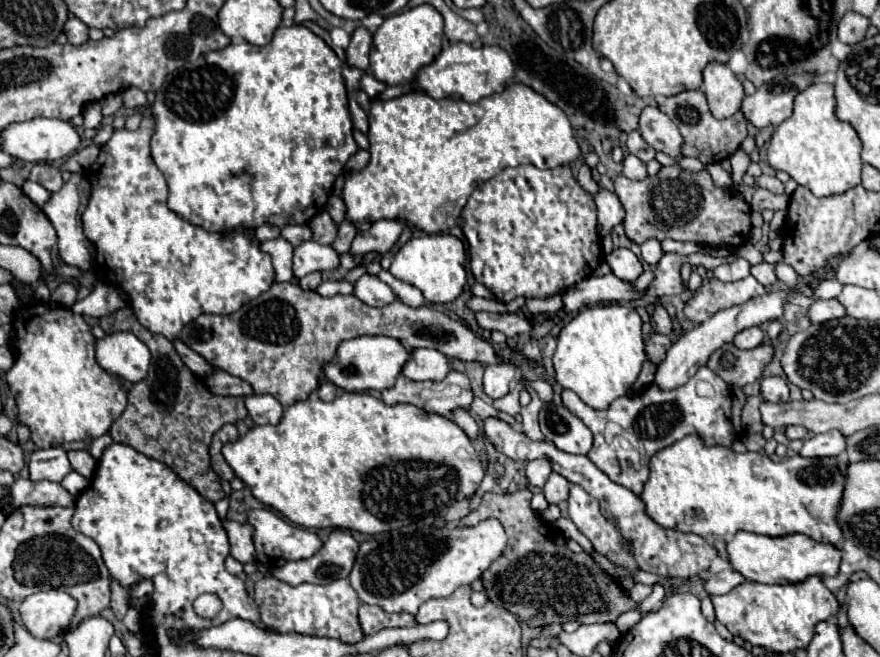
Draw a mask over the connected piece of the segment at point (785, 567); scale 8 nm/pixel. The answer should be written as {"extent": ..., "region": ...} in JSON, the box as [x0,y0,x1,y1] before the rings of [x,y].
{"extent":[726,532,842,584],"region":[[[736,532],[732,540],[726,542],[726,552],[728,562],[736,572],[740,572],[746,580],[760,584],[792,584],[802,582],[808,576],[832,576],[836,574],[842,558],[842,550],[814,542],[804,534],[770,538],[750,532]]]}

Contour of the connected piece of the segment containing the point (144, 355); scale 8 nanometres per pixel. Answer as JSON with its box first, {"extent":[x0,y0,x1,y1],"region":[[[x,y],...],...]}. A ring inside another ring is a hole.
{"extent":[96,332,150,382],"region":[[[112,332],[96,340],[96,362],[110,374],[140,382],[148,374],[150,350],[132,332]]]}

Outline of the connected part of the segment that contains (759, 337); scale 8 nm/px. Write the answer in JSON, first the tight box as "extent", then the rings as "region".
{"extent":[734,326,764,350],"region":[[[752,326],[748,330],[742,330],[734,338],[734,346],[740,350],[752,350],[764,342],[764,332],[758,326]]]}

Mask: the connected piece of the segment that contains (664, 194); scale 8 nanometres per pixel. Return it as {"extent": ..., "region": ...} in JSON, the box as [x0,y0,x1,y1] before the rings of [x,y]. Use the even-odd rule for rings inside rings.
{"extent":[614,166,752,248],"region":[[[664,166],[656,176],[648,176],[642,182],[634,182],[620,174],[614,180],[614,188],[626,210],[624,216],[626,236],[636,244],[646,242],[648,238],[656,240],[672,238],[696,242],[706,248],[714,246],[738,248],[748,242],[752,230],[750,206],[732,190],[716,188],[706,170],[692,174],[678,166]]]}

